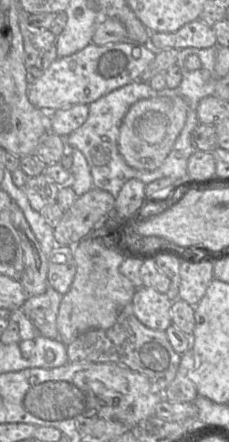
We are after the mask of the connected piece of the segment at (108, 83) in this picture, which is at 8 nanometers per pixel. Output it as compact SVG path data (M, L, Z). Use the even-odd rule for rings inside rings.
M135 41L96 45L91 42L82 50L54 60L32 84L28 84L29 102L44 112L69 108L75 104L96 101L111 91L137 81L148 65L154 60L156 52L150 43Z

